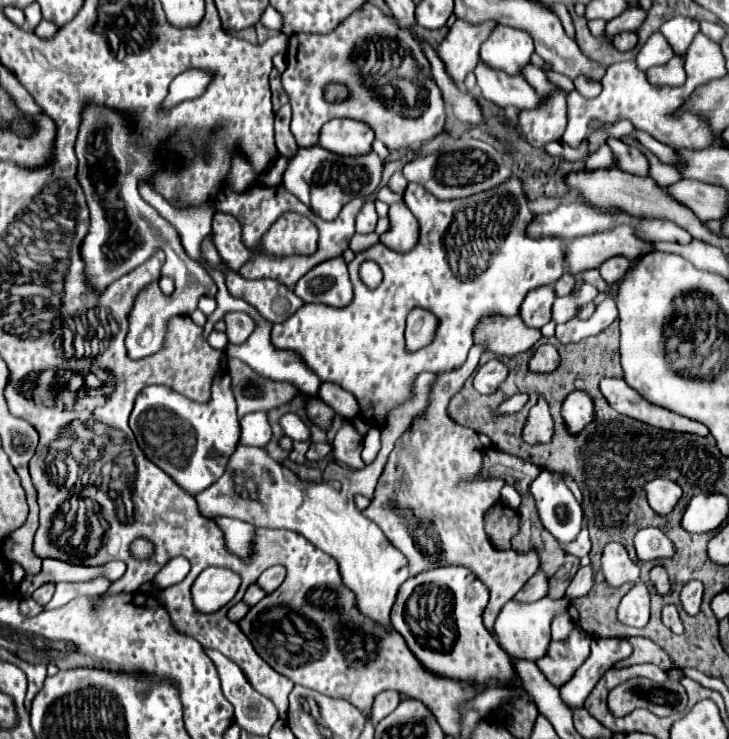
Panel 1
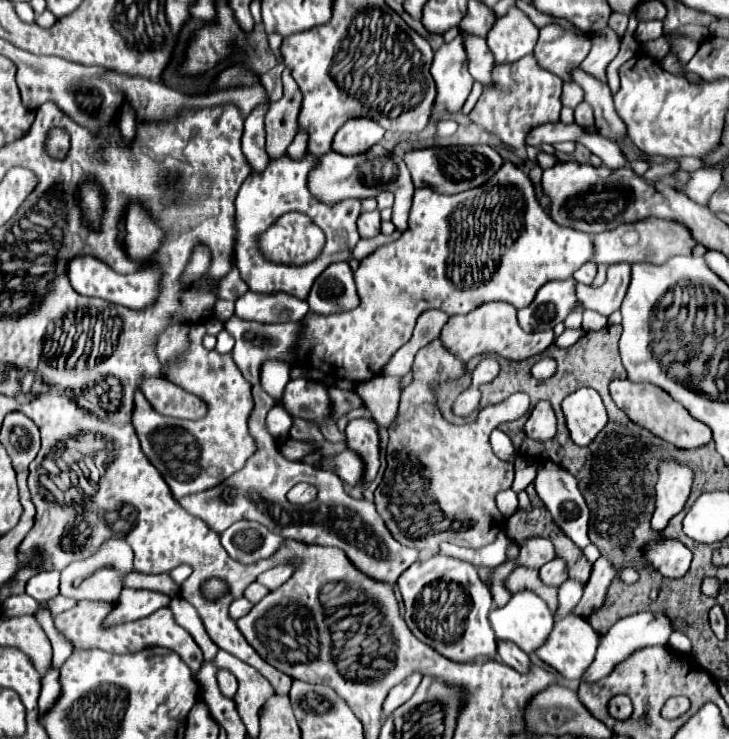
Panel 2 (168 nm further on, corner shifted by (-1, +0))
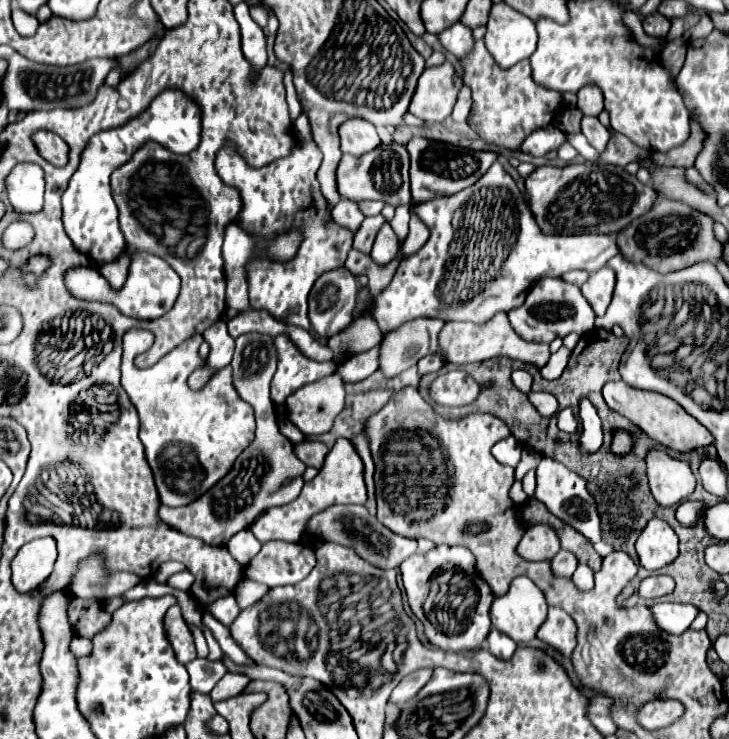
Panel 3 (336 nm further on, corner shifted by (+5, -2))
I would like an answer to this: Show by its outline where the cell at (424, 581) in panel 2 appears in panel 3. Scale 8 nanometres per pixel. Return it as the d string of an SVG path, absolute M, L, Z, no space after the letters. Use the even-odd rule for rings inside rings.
M438 545L428 553L416 553L400 565L402 583L406 589L408 605L414 617L422 623L428 643L442 651L476 651L482 647L490 633L490 605L492 591L480 573L476 573L474 557L464 547Z

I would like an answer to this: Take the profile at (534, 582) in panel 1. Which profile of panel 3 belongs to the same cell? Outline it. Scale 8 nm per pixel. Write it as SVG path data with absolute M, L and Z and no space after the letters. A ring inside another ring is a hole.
M560 549L556 553L556 557L550 561L550 567L552 567L552 573L556 577L572 577L572 573L578 567L578 561L576 561L576 557L572 553Z

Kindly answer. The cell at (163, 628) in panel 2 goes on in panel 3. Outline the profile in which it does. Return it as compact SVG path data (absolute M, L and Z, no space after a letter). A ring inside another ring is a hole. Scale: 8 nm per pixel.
M172 605L168 611L166 611L166 617L164 617L164 629L166 629L166 637L176 653L176 659L180 663L188 663L192 659L196 659L196 647L194 647L194 641L192 641L192 633L188 633L188 627L182 619L182 611L178 605Z

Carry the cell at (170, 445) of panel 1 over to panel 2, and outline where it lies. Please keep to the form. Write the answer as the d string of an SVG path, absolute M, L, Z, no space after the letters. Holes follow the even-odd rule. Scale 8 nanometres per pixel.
M192 325L190 347L186 347L186 351L178 355L164 373L172 383L176 383L184 391L190 391L192 395L198 395L208 405L208 411L202 419L180 421L158 415L140 389L136 389L134 393L132 419L142 443L142 451L148 461L162 473L174 499L216 487L232 473L240 471L246 459L250 459L250 455L254 455L254 451L258 449L254 437L248 431L248 417L254 409L250 383L242 377L230 353L220 355L218 351L204 349L204 335L204 325Z

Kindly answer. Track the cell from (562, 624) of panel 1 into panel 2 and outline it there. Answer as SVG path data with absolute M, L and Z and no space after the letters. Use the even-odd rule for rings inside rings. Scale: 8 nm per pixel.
M568 579L566 583L560 585L560 593L558 593L558 603L560 603L558 605L558 619L570 615L574 605L580 601L584 587L586 587L586 583L582 583L578 579Z

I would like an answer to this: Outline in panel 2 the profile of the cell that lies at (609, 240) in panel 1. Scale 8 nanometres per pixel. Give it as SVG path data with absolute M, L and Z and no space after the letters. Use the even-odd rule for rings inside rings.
M642 219L638 223L624 223L612 231L594 235L594 261L596 263L654 263L662 265L674 255L692 255L698 241L690 235L684 223L666 219Z

